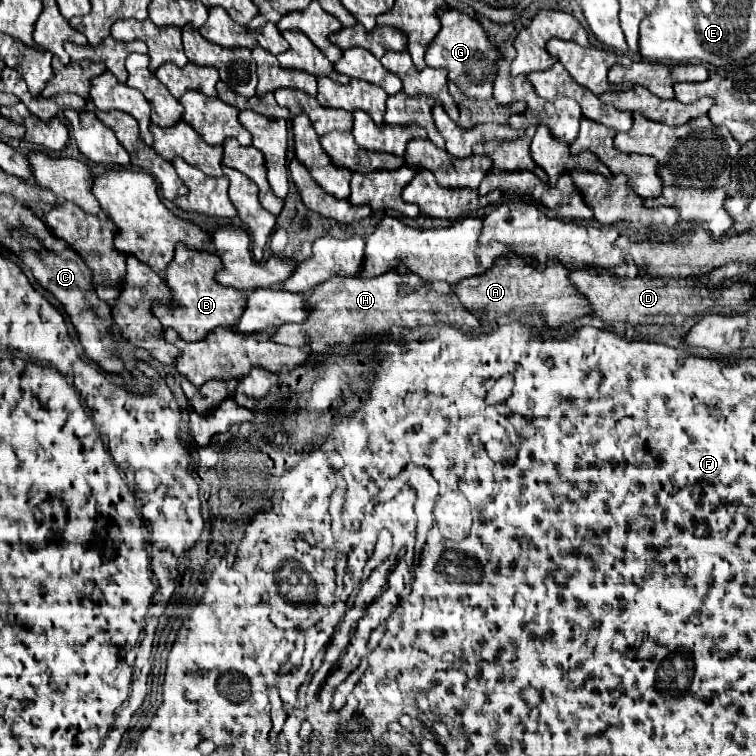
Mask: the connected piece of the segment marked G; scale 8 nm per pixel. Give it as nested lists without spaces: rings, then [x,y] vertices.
[[[444,10],[440,14],[442,28],[434,36],[434,42],[428,44],[426,50],[426,64],[434,68],[446,68],[448,78],[462,90],[462,94],[470,98],[492,98],[492,82],[488,80],[490,74],[496,74],[494,60],[500,58],[500,52],[496,46],[488,42],[488,36],[484,28],[470,18],[466,12],[460,10]]]

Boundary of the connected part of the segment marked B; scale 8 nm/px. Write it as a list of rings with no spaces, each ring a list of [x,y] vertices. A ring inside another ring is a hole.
[[[178,248],[178,256],[166,268],[166,282],[176,294],[180,308],[154,308],[154,314],[166,328],[174,328],[182,340],[204,340],[214,328],[234,328],[246,308],[246,294],[234,288],[226,288],[216,282],[216,272],[222,270],[222,260],[208,252],[190,252]]]

